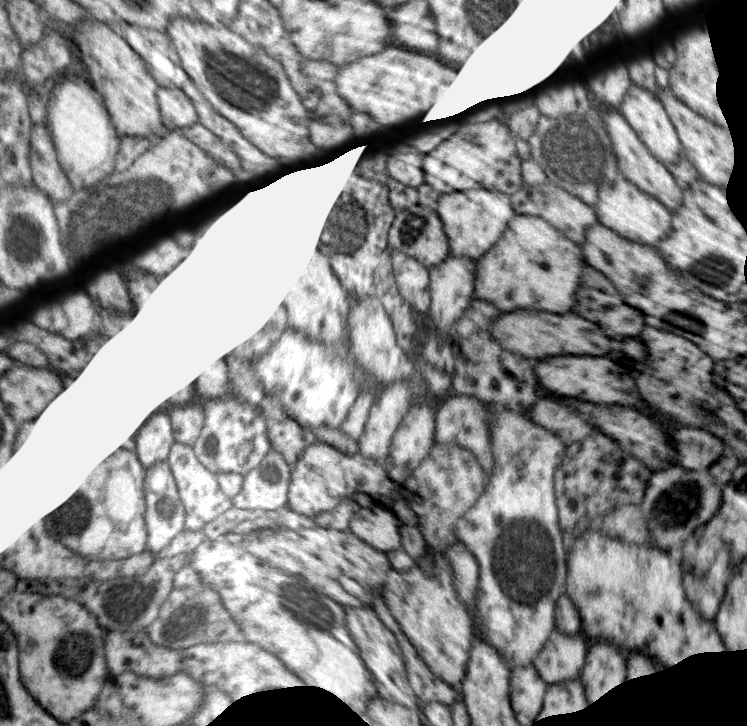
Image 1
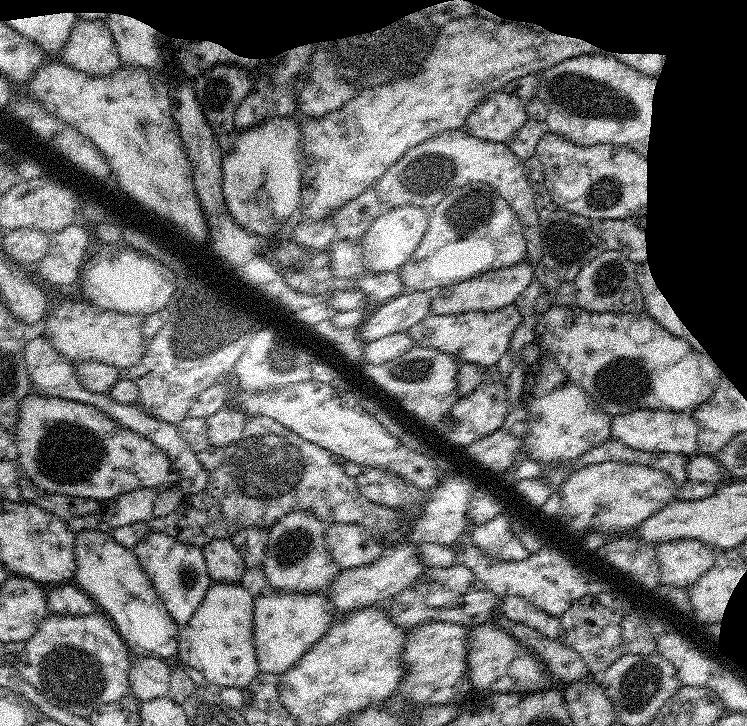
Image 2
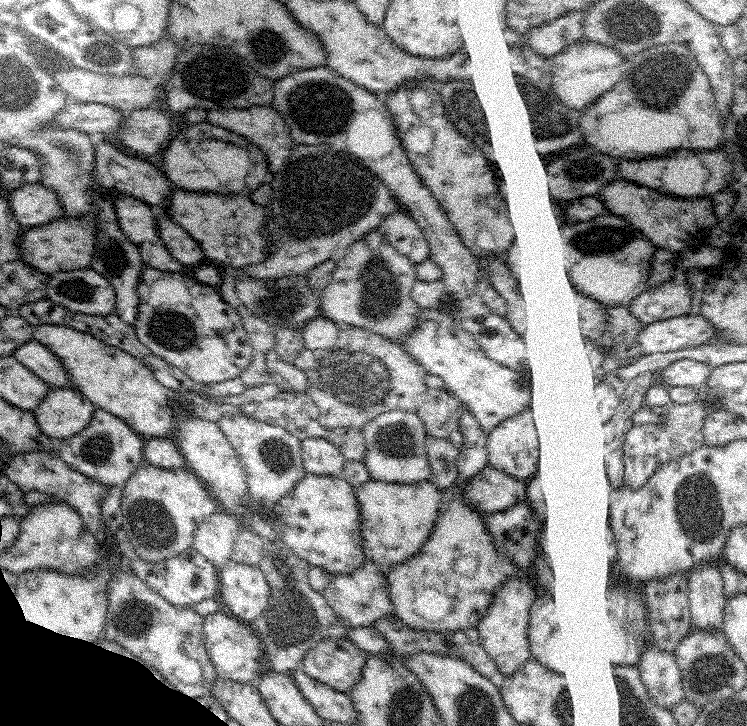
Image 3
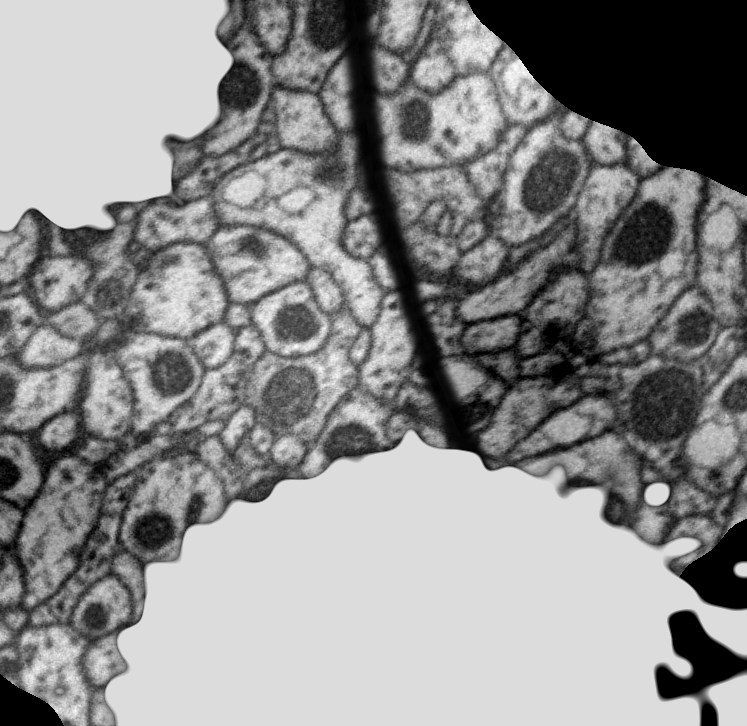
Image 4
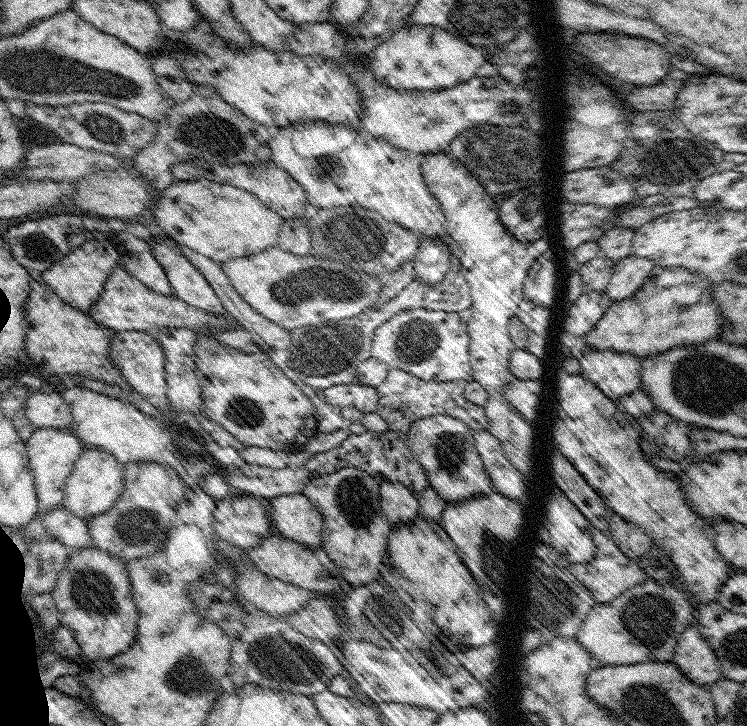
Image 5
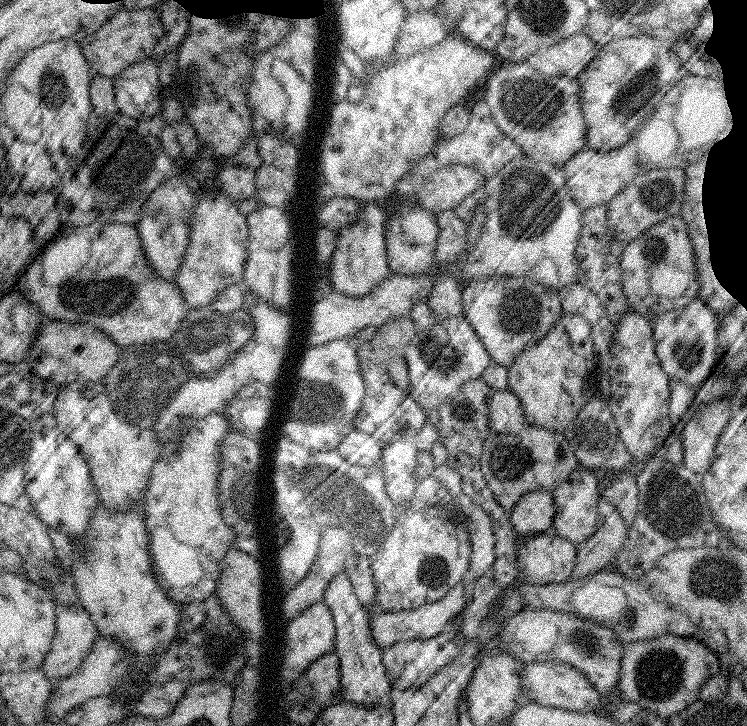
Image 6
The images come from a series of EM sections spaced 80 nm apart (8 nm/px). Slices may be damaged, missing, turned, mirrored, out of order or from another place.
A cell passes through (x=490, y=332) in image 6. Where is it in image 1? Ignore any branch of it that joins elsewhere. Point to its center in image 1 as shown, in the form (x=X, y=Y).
(x=474, y=220)

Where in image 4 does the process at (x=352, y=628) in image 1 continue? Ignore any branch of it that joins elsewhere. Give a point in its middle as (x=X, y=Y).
(x=605, y=192)

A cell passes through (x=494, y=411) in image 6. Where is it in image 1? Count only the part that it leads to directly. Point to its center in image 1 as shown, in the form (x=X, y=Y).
(x=406, y=168)

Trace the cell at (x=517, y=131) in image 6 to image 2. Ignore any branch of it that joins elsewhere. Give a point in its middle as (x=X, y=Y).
(x=498, y=663)

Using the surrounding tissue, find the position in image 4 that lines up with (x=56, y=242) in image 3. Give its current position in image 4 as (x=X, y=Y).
(x=108, y=669)

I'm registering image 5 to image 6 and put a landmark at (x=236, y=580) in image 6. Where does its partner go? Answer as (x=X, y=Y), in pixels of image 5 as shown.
(x=279, y=182)

